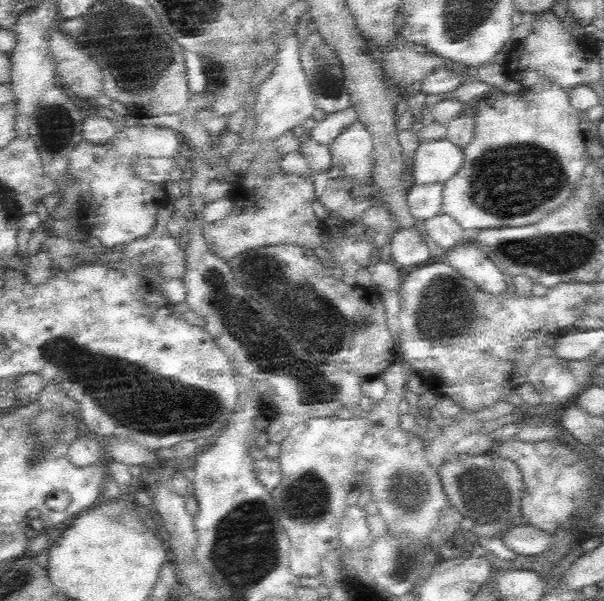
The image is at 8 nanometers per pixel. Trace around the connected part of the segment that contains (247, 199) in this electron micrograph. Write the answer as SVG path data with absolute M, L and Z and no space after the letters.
M280 169L280 171L272 171L260 189L246 189L244 175L242 175L240 183L230 193L234 199L234 207L230 215L216 223L208 223L204 227L204 239L208 249L224 263L234 261L242 253L250 253L254 249L264 249L272 245L328 249L334 239L328 237L326 223L314 215L312 205L318 199L314 181L316 175L312 175L310 179L302 179L298 175L286 175Z

